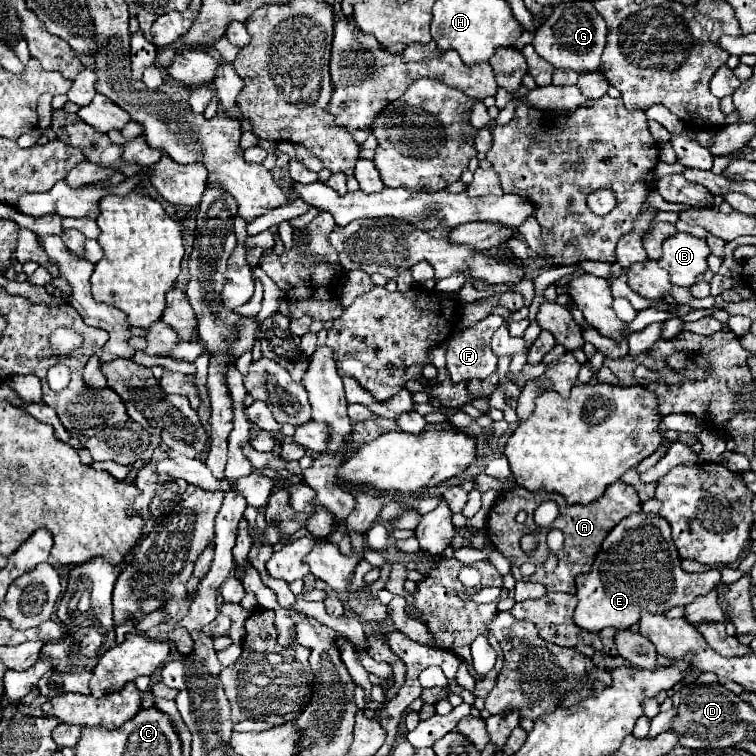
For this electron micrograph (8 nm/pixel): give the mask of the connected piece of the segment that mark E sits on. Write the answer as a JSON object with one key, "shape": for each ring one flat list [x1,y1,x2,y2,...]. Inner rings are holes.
{"shape":[[636,512,636,514,626,516,618,526,612,528,612,532,606,536,590,572,576,576,578,606,574,612,574,622,588,632,598,632,598,630,610,628,610,626,616,630,624,630,624,628,630,628,634,622,638,622,642,612,664,614,666,610,670,610,674,606,686,606,686,604,694,602,698,596,704,596,710,590,714,590,718,582,720,582,720,572,716,568,708,570,704,574,684,572,680,566,680,556,676,552,672,536,670,536,670,524,660,514]]}

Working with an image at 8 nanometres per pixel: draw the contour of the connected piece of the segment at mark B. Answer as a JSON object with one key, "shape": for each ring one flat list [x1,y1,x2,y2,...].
{"shape":[[676,234,670,236,670,240,666,240,662,250,664,254,658,264,670,274,670,282,674,286,690,288,692,284,696,284,698,276,706,274,708,270,710,250,704,238]]}

